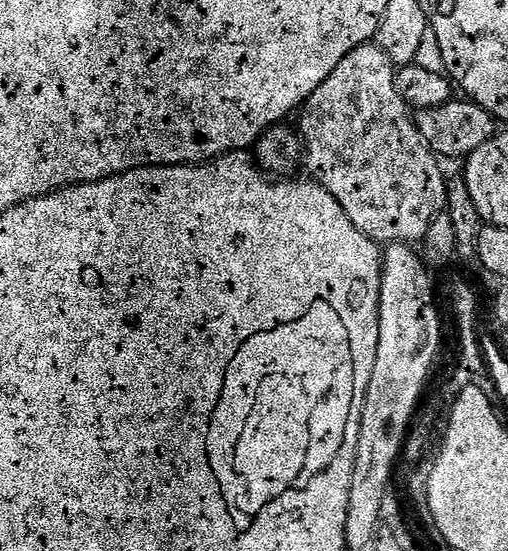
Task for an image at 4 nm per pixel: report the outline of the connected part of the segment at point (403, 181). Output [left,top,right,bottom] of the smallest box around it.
[298,44,448,244]

